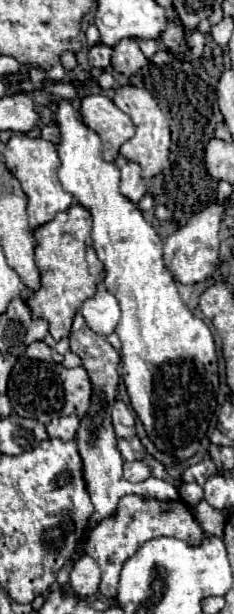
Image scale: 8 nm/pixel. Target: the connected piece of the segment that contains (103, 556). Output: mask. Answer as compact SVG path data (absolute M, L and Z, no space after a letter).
M124 496L118 504L118 510L96 524L96 528L86 538L86 544L82 544L84 552L90 554L94 560L98 560L98 566L102 570L100 580L100 592L106 598L116 598L120 570L124 562L138 552L138 548L154 538L172 536L178 538L190 546L200 546L208 532L200 526L200 522L194 518L192 510L180 502L180 500L156 500L156 498L142 498L142 496Z

